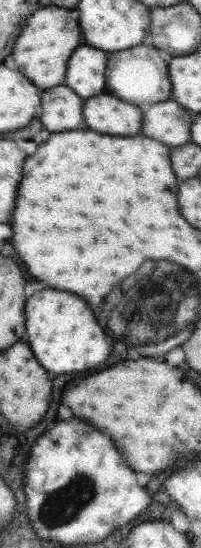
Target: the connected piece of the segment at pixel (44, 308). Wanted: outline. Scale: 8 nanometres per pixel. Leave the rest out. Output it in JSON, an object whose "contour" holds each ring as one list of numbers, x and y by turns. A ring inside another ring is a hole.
{"contour":[[41,290,25,300,23,342,27,342,35,360,49,374,81,372,101,364,109,356,103,330,93,320,93,312,81,298,57,290]]}

